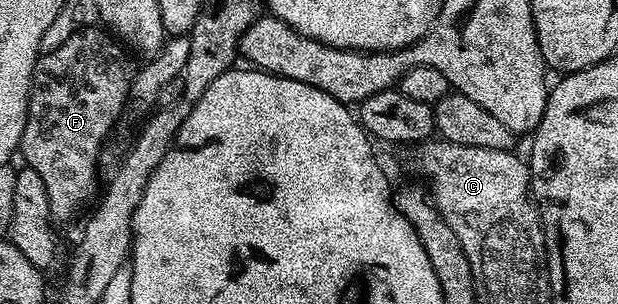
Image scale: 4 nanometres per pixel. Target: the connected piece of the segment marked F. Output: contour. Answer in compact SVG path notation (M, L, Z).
M86 27L73 33L67 43L55 47L49 53L41 53L33 68L27 123L23 127L19 153L25 156L24 164L37 171L43 179L47 187L50 215L58 222L67 220L88 199L97 181L97 156L101 153L101 144L108 139L125 104L130 104L135 69L129 66L125 56L126 50L104 28Z

